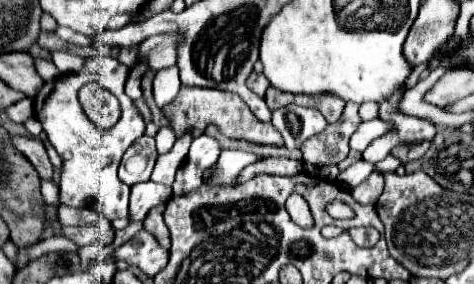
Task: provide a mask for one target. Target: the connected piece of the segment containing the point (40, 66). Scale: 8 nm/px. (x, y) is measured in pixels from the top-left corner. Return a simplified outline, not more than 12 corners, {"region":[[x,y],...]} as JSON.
{"region":[[36,59],[36,71],[44,81],[61,75],[52,61]]}

